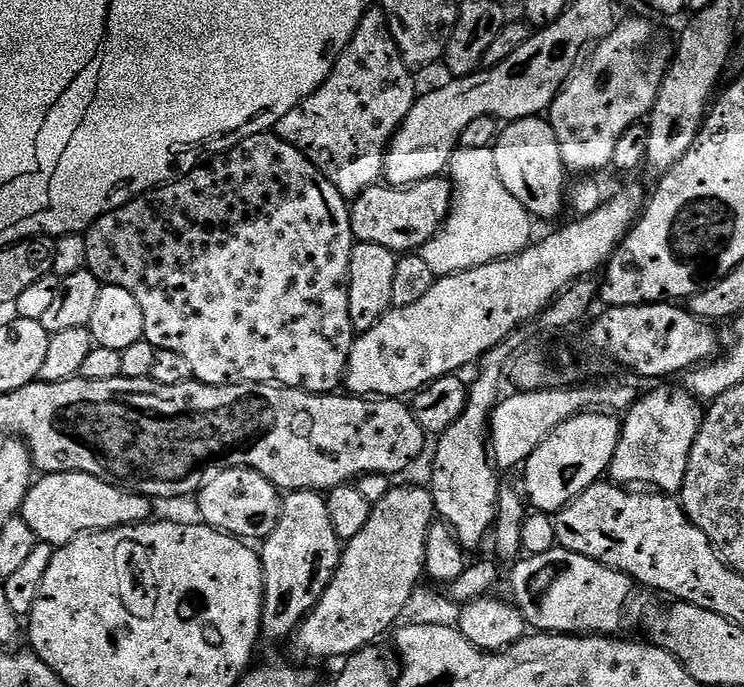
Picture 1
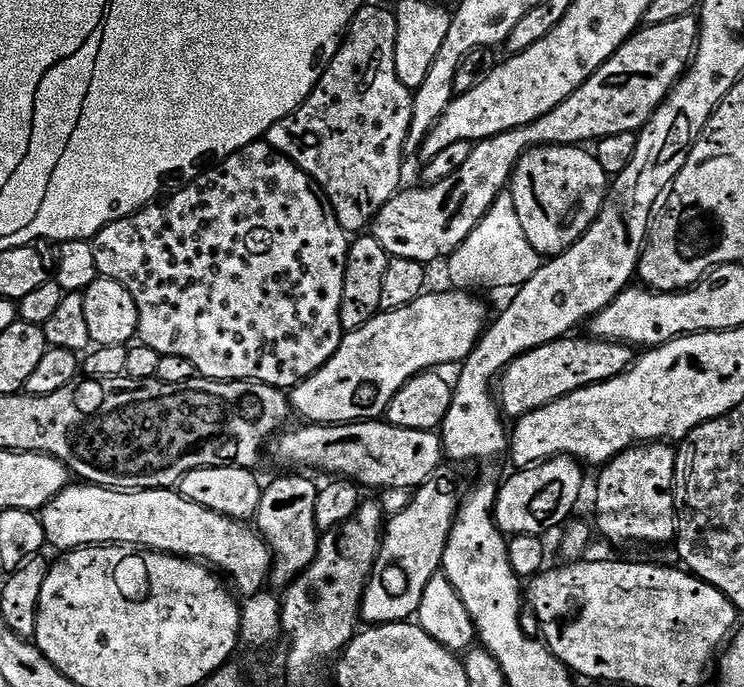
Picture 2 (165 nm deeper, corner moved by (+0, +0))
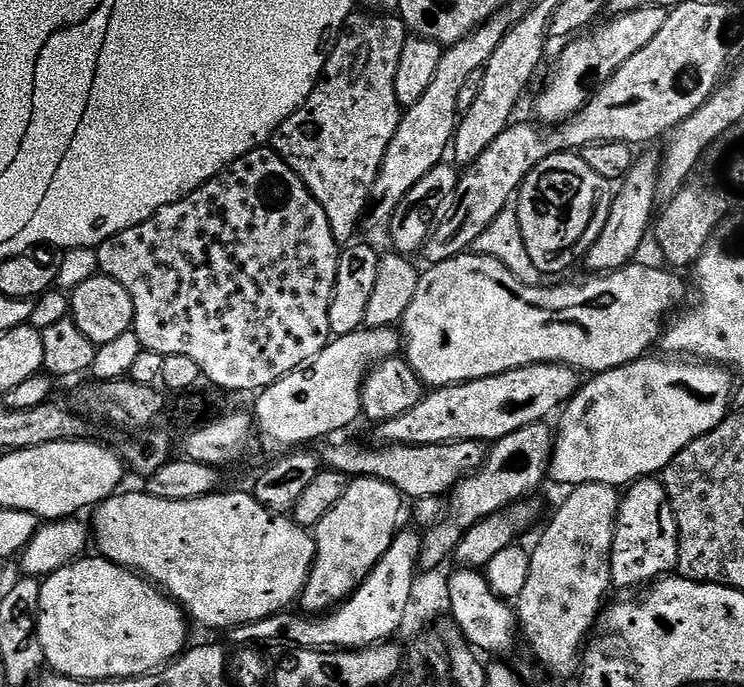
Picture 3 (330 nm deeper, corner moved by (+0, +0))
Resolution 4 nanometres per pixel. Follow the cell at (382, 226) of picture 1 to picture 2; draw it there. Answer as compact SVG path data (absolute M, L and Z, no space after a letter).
M695 15L670 22L648 24L632 36L574 94L570 94L550 114L534 123L481 140L475 145L462 170L437 184L419 186L396 193L370 225L371 235L382 242L392 258L410 258L425 266L441 256L451 256L482 222L490 206L509 187L512 171L532 148L584 146L610 134L639 133L662 106L672 87L684 75L700 39Z

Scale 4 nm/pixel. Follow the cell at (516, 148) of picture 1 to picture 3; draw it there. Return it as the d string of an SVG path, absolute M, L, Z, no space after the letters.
M559 152L530 170L520 185L514 210L522 226L522 242L526 242L526 251L540 273L566 271L579 256L581 259L585 255L588 231L592 228L593 237L602 234L614 195L613 189L608 188L609 181L598 178L586 166L583 155L576 152Z

